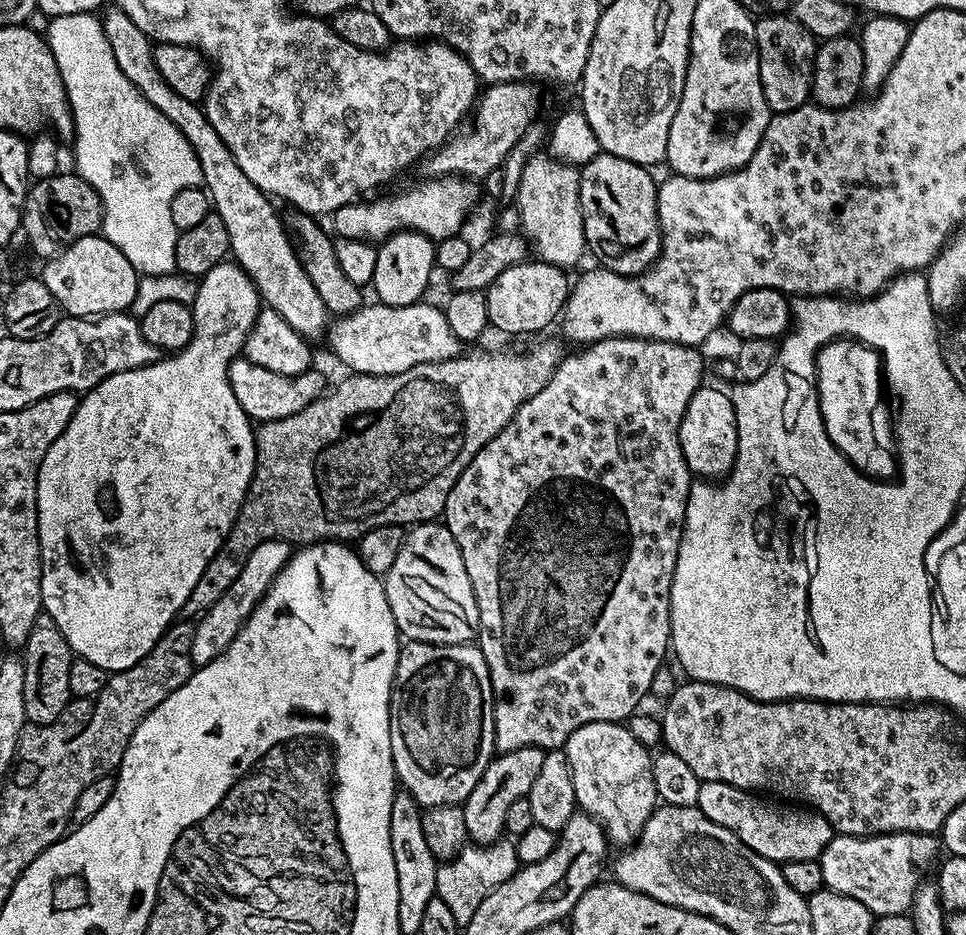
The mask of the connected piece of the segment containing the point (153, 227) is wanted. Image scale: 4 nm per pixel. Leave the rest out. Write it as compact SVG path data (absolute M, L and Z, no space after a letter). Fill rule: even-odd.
M83 12L82 14L70 14L69 16L54 16L47 21L48 32L46 31L46 39L50 54L54 54L54 62L58 62L58 74L62 74L62 82L66 90L66 98L68 99L68 108L72 111L72 132L76 136L76 168L75 175L81 176L98 194L98 198L104 207L104 223L102 225L102 235L114 246L118 246L118 250L122 250L122 254L126 254L126 258L138 270L143 269L144 264L144 248L164 248L169 247L170 238L177 235L177 230L170 218L170 202L176 193L187 188L195 188L201 183L203 178L202 170L198 166L198 158L194 154L194 146L190 146L190 142L186 142L186 138L182 135L182 130L178 130L178 126L174 126L174 122L170 122L170 118L166 118L166 114L161 114L158 110L154 110L154 106L150 106L150 102L146 102L146 98L142 98L142 94L134 86L134 82L130 82L130 78L126 78L126 74L122 74L118 61L114 58L114 53L110 50L110 42L106 42L106 30L102 30L102 22L100 16L91 12Z

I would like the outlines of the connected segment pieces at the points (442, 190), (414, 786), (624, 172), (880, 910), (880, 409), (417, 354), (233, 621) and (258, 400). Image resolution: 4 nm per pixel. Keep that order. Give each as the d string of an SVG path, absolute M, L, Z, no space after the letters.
M437 176L421 179L421 184L384 196L373 204L353 202L331 213L330 220L336 227L335 235L341 240L354 238L369 242L383 242L395 232L420 232L439 242L457 235L464 221L478 201L478 184L475 179L462 176Z
M409 640L401 647L398 666L392 683L392 693L390 694L390 750L392 751L392 761L399 787L414 797L421 809L427 810L434 806L446 806L447 804L463 805L470 790L474 790L474 786L478 786L486 766L493 760L496 752L496 739L494 738L495 705L495 702L492 701L492 683L486 666L486 658L475 643L427 644L426 642Z
M601 152L580 168L580 209L584 219L584 242L589 253L596 255L595 263L609 268L614 274L638 276L660 257L660 223L656 201L657 181L647 167Z
M884 832L881 836L836 834L819 862L824 887L830 891L858 898L877 917L902 916L911 909L914 894L925 879L924 871L937 863L939 852L942 852L941 841L922 832Z
M841 338L816 353L816 392L820 395L822 422L828 426L832 420L845 416L848 440L856 444L857 449L845 447L844 457L859 461L861 465L868 464L867 475L888 482L894 476L894 424L890 419L889 405L887 408L880 401L880 384L882 388L882 357L866 344L857 343L852 338Z
M368 302L349 316L335 317L327 325L326 336L327 332L333 354L348 370L365 376L402 374L402 370L449 360L462 352L462 341L450 330L443 307L435 308L427 302L397 308Z
M267 540L254 546L254 554L246 558L246 566L242 566L242 574L238 574L234 586L230 586L230 590L226 590L226 594L222 594L222 598L218 598L218 602L214 602L214 606L207 608L204 615L195 621L196 629L190 646L193 665L214 662L218 654L228 649L238 630L242 630L242 626L256 609L256 603L264 597L274 578L284 569L285 562L292 557L293 551L293 545L287 540Z
M237 358L228 364L230 390L234 390L234 398L238 398L238 406L253 422L290 418L290 414L298 414L306 406L310 406L326 391L324 376L317 370L309 370L297 376L274 374L274 370L266 370L262 366L254 366L248 360Z

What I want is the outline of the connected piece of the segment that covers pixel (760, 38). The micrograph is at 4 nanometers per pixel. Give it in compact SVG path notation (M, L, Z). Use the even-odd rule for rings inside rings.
M791 15L762 16L756 20L756 45L758 46L758 70L762 82L762 94L766 94L769 113L789 112L809 103L812 95L812 74L814 72L814 58L818 41Z

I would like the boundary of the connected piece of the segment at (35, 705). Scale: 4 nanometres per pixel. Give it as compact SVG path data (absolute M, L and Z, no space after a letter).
M41 610L30 626L30 634L22 646L22 659L26 670L26 718L29 724L49 724L54 722L66 710L73 700L70 690L70 666L74 659L72 648L62 638L58 622L50 614Z

